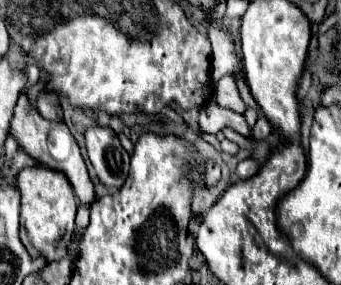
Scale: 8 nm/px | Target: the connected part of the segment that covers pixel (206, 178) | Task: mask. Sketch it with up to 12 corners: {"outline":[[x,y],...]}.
{"outline":[[207,164],[203,182],[207,186],[217,184],[221,168],[217,164]]}

